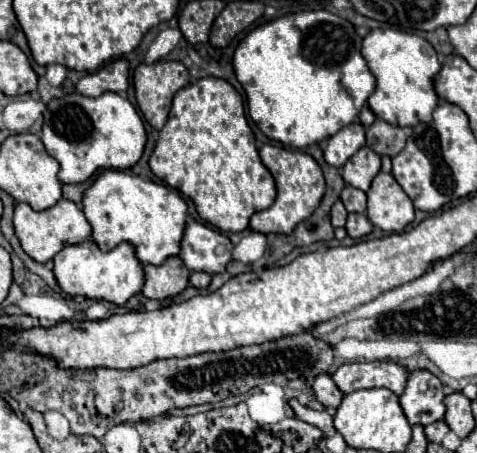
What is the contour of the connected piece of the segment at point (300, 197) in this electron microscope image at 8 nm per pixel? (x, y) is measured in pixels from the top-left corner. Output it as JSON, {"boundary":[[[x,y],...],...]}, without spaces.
{"boundary":[[[274,144],[262,146],[260,158],[276,180],[278,196],[270,208],[260,210],[250,218],[250,228],[256,232],[262,232],[262,234],[272,234],[272,232],[288,234],[296,228],[296,224],[300,224],[300,220],[306,220],[308,216],[312,216],[312,212],[318,208],[320,200],[324,198],[326,182],[324,182],[322,170],[310,154],[304,154],[298,150],[286,150],[282,146],[274,146]]]}

